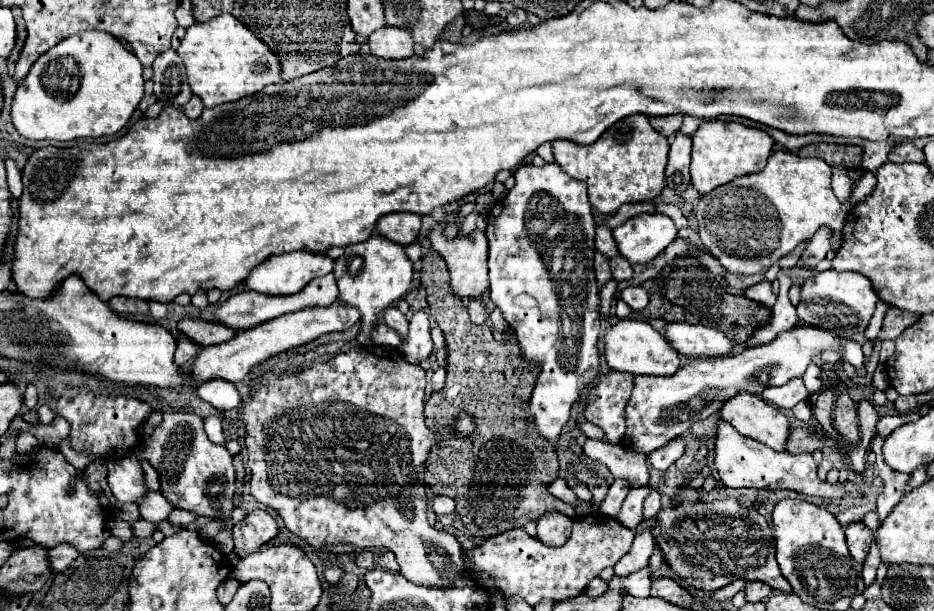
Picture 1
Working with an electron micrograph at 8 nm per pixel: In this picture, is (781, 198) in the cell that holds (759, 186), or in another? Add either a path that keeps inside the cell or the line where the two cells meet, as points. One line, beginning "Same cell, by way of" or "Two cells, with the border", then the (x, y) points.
Same cell, by way of (770, 192)

